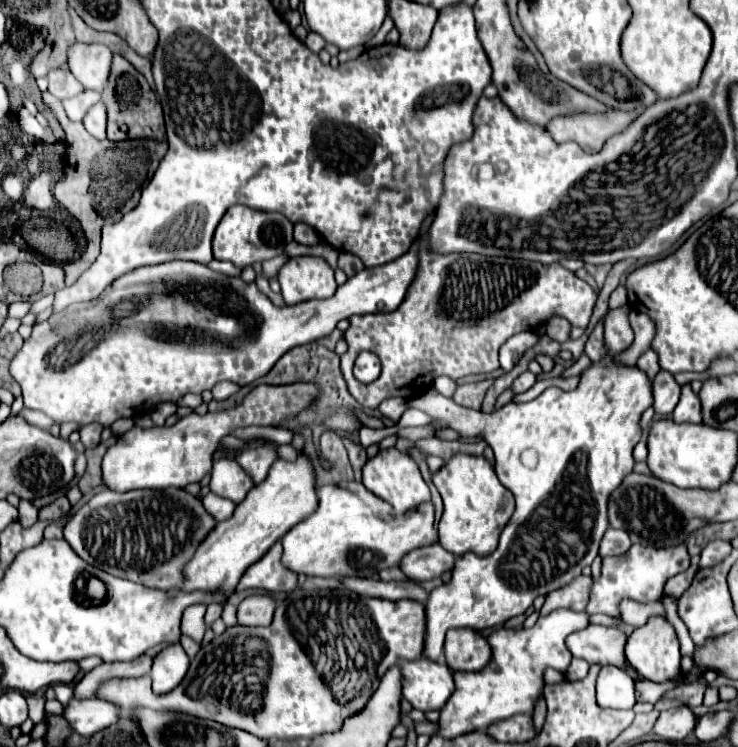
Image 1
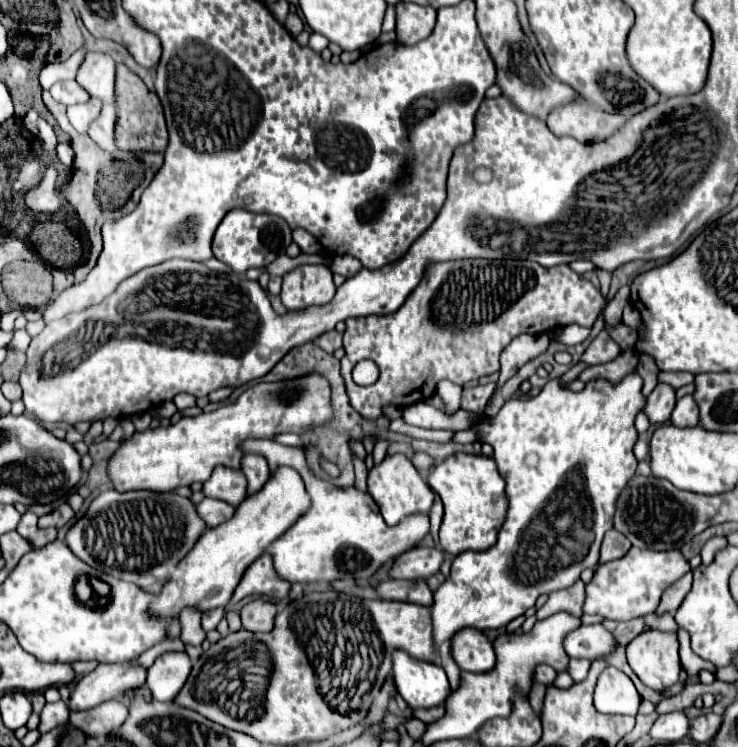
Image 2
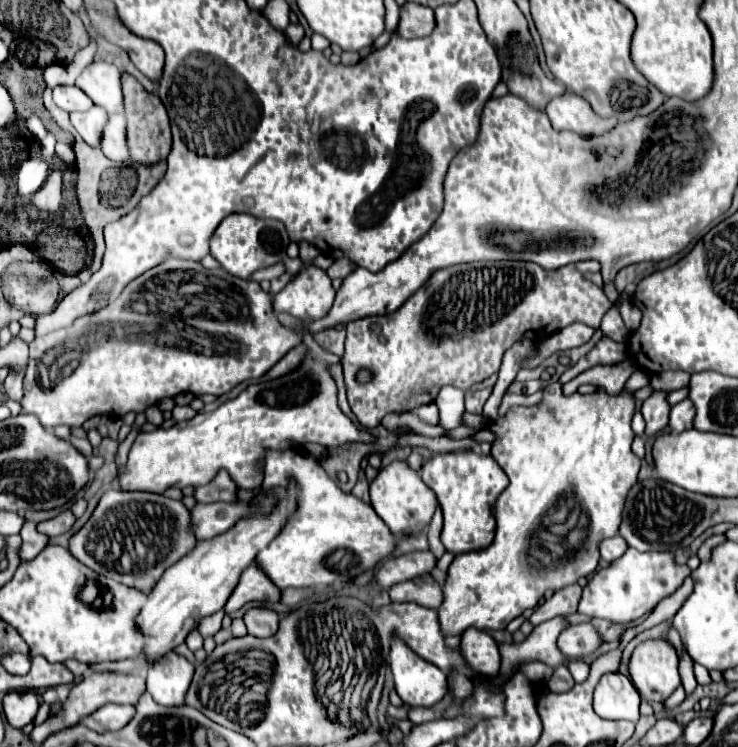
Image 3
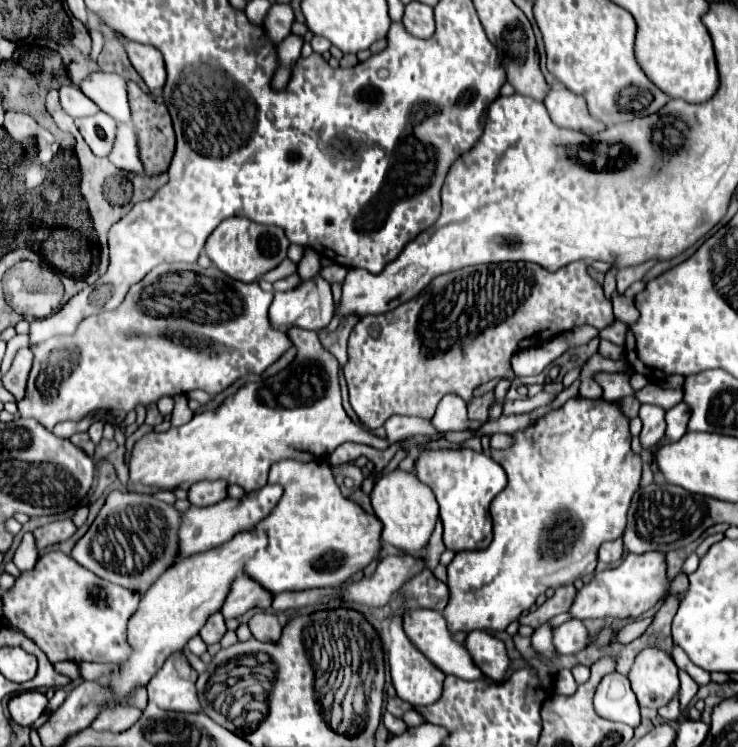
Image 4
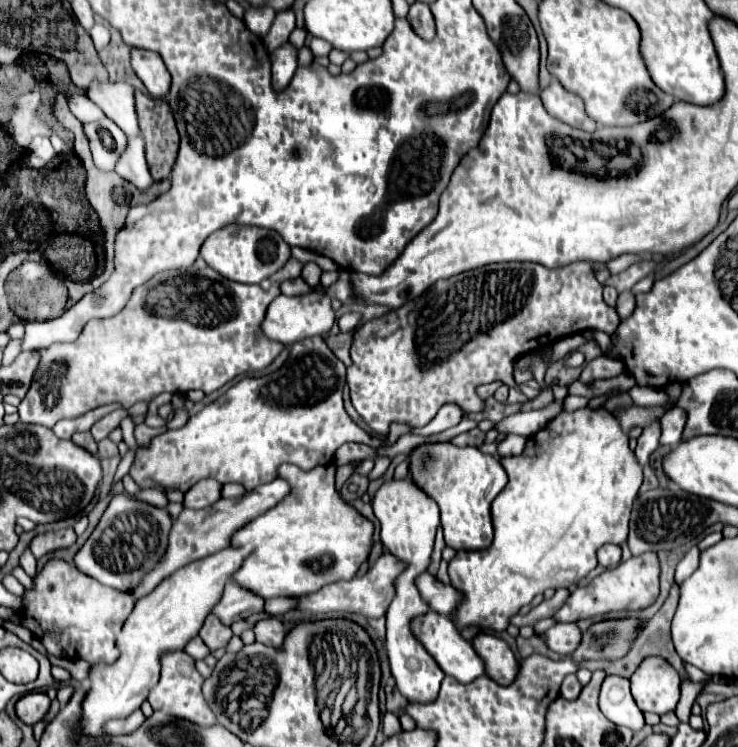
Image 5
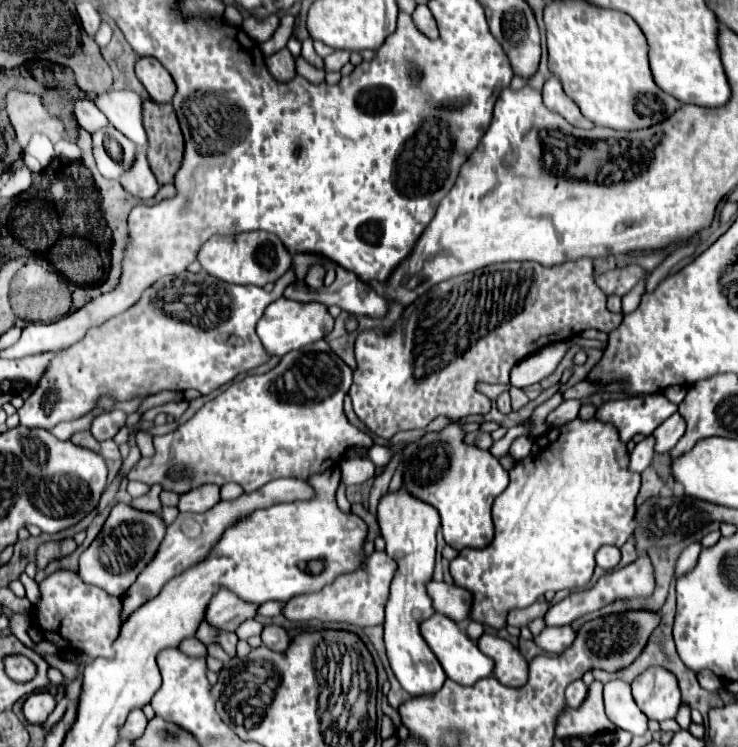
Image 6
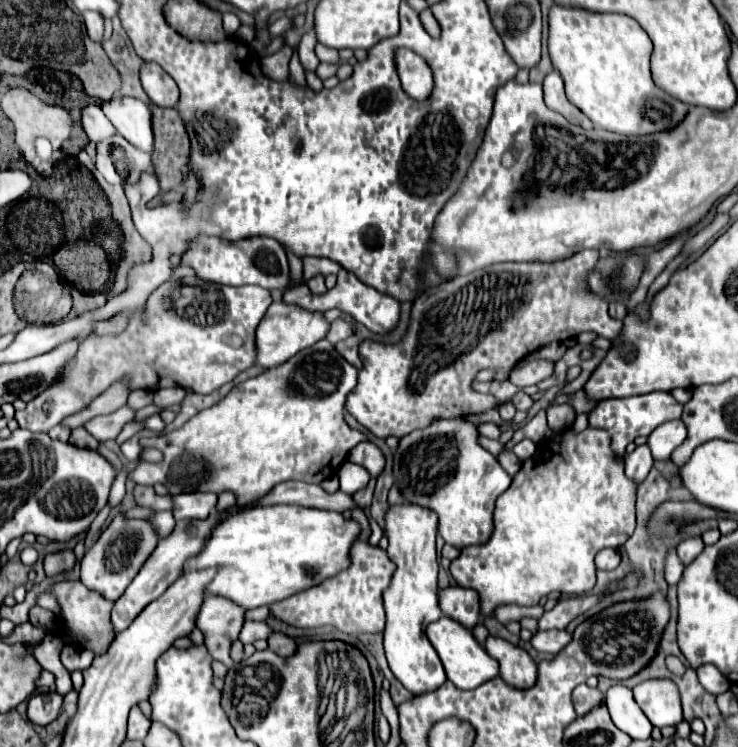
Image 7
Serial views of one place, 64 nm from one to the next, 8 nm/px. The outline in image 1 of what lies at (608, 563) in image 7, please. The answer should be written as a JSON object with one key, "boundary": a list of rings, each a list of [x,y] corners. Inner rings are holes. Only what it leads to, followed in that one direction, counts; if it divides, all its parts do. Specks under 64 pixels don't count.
{"boundary":[[[608,528],[604,538],[602,538],[602,544],[600,544],[600,556],[614,556],[614,554],[624,554],[628,552],[630,548],[630,538],[624,530],[614,530],[614,528]]]}

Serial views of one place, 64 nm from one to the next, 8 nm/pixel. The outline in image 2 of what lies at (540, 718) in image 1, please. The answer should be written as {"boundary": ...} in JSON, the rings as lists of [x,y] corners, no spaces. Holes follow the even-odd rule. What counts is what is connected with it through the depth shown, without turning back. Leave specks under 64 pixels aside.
{"boundary":[[[534,683],[529,694],[529,702],[532,710],[540,716],[542,712],[542,704],[545,698],[547,686],[539,683]]]}

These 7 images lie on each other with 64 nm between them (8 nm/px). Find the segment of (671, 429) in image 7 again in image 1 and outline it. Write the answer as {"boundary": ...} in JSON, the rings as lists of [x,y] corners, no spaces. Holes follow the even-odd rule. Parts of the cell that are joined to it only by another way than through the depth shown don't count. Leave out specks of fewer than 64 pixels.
{"boundary":[[[690,384],[682,386],[682,396],[678,406],[672,412],[674,422],[692,422],[700,424],[702,422],[702,412],[700,412],[700,398],[692,392]]]}

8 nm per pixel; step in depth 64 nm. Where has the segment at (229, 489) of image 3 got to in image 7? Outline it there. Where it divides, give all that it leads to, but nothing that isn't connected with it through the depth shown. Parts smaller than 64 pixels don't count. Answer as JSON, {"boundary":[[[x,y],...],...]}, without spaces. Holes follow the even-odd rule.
{"boundary":[[[192,492],[174,496],[174,518],[176,520],[192,520],[192,518],[208,518],[216,508],[218,496],[214,492]]]}

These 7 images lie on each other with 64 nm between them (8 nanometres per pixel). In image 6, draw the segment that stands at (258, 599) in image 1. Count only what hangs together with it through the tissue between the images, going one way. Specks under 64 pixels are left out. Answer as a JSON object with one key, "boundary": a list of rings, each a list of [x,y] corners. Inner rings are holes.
{"boundary":[[[276,624],[264,626],[260,638],[262,638],[264,646],[268,646],[270,650],[276,650],[276,652],[284,652],[288,648],[288,644],[290,644],[290,636],[286,634],[286,630],[276,626]]]}

